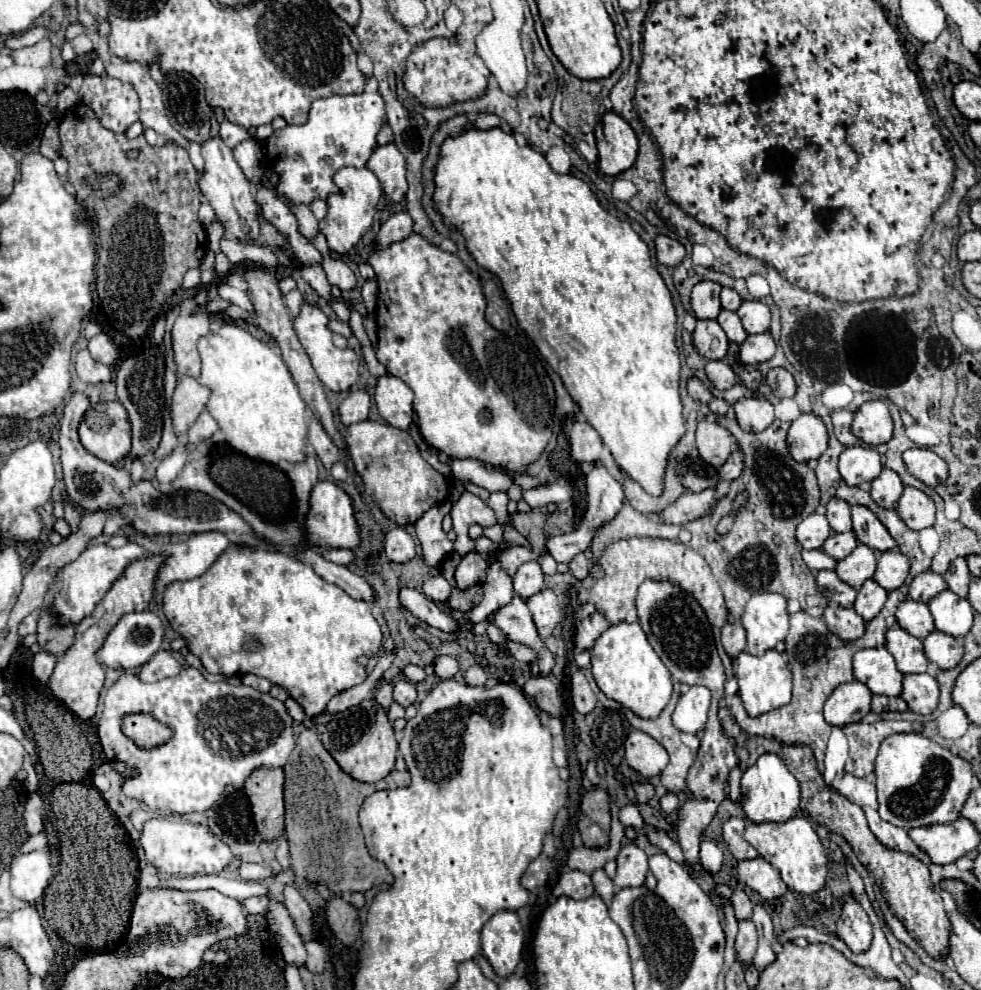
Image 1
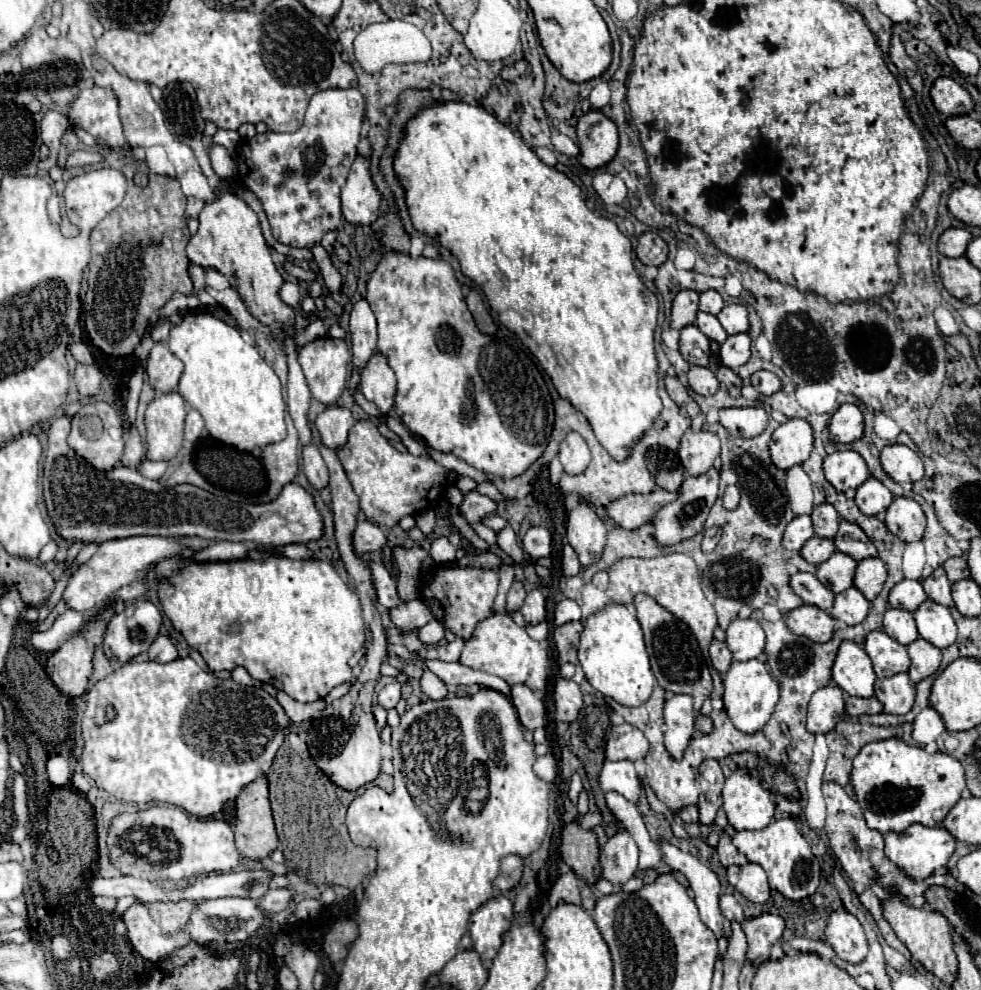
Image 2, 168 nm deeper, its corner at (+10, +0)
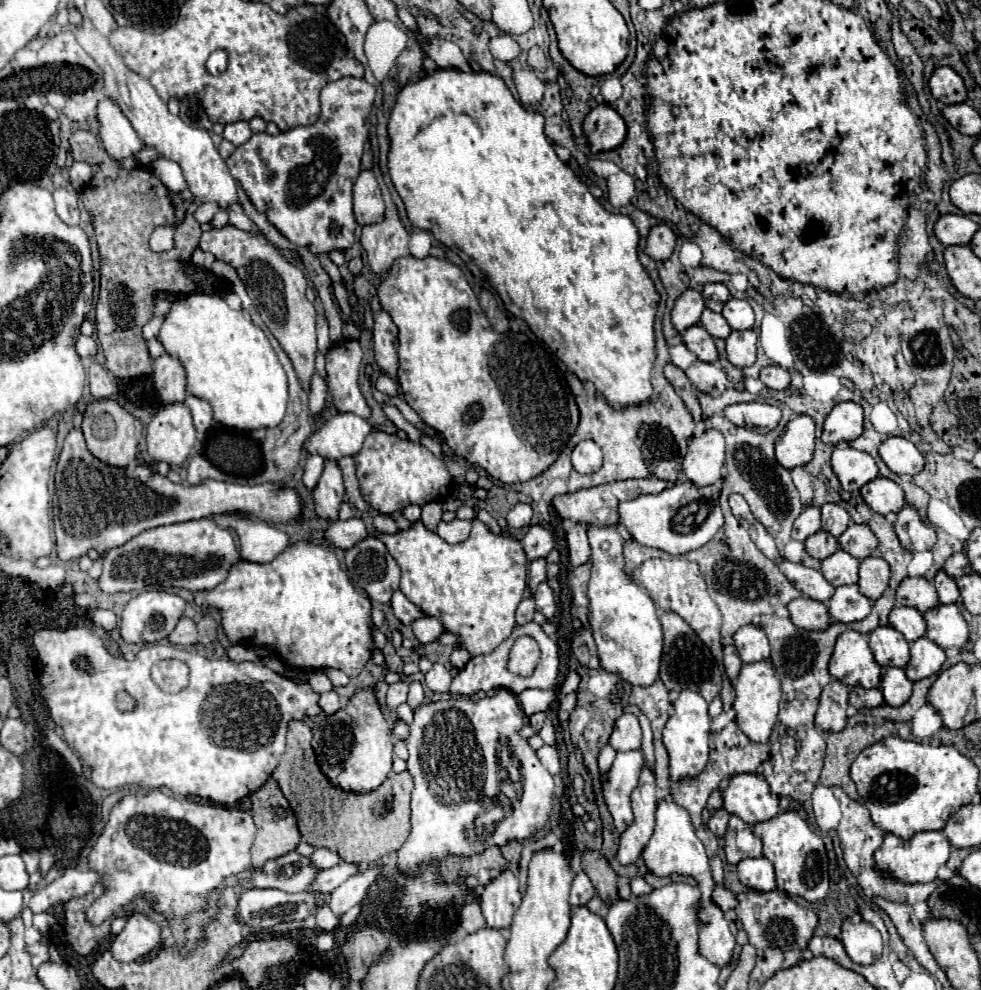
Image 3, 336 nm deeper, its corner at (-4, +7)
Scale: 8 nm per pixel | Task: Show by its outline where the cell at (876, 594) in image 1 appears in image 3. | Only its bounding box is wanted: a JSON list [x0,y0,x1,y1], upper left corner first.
[828,585,872,623]

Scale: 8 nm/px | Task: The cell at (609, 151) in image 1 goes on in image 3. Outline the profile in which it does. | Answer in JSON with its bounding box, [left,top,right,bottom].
[584,103,626,155]

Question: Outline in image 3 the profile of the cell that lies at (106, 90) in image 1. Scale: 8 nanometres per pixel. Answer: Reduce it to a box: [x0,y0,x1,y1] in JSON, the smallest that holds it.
[98,97,142,159]

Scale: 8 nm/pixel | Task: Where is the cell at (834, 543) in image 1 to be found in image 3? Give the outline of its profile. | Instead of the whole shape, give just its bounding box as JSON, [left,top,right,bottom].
[806,531,840,559]

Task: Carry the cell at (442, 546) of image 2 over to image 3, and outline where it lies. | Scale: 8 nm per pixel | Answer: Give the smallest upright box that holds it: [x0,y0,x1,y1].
[436,519,470,545]

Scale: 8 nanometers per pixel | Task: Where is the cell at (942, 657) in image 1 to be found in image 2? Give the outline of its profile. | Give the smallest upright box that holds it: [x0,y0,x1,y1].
[908,638,942,684]

